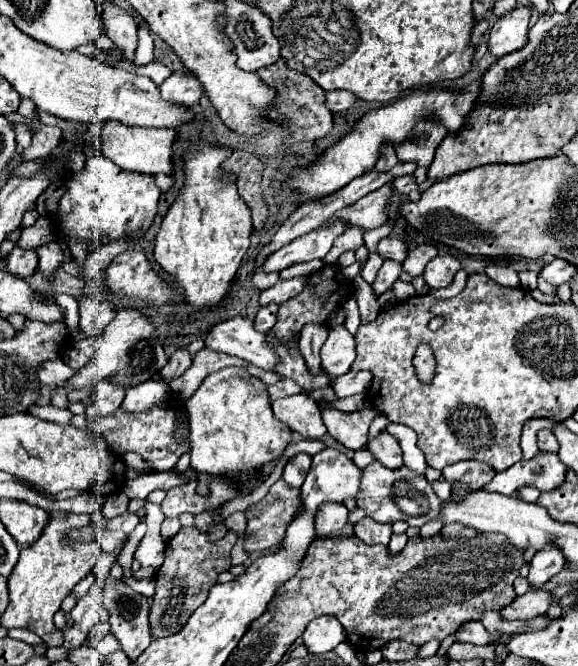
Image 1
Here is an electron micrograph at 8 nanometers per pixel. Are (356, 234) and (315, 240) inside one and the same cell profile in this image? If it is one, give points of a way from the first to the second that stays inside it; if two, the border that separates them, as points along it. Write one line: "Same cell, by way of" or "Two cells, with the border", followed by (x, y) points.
Two cells, with the border (322, 260), (332, 248), (334, 241), (336, 241), (338, 237), (343, 236), (343, 234), (349, 229), (349, 227)

